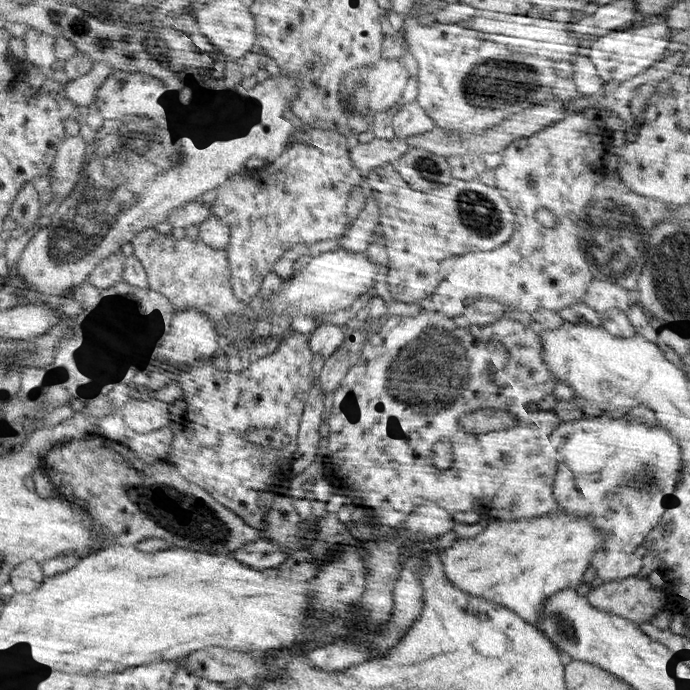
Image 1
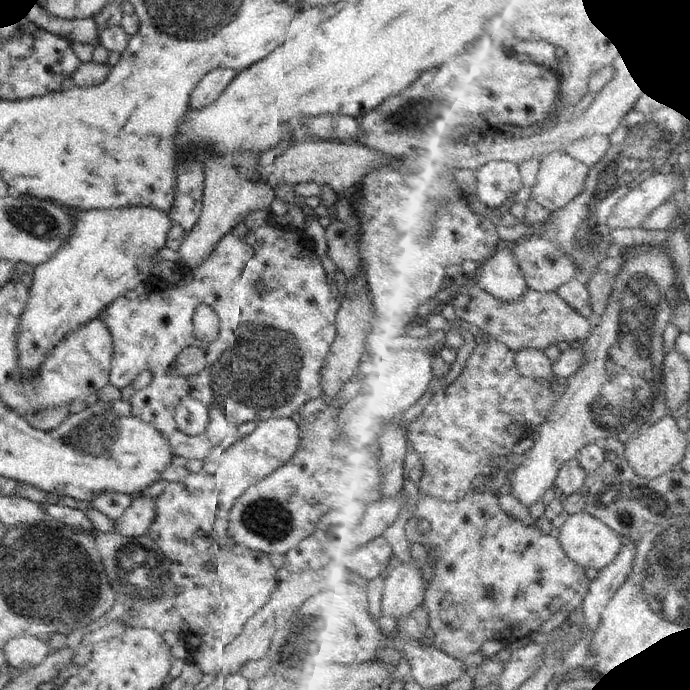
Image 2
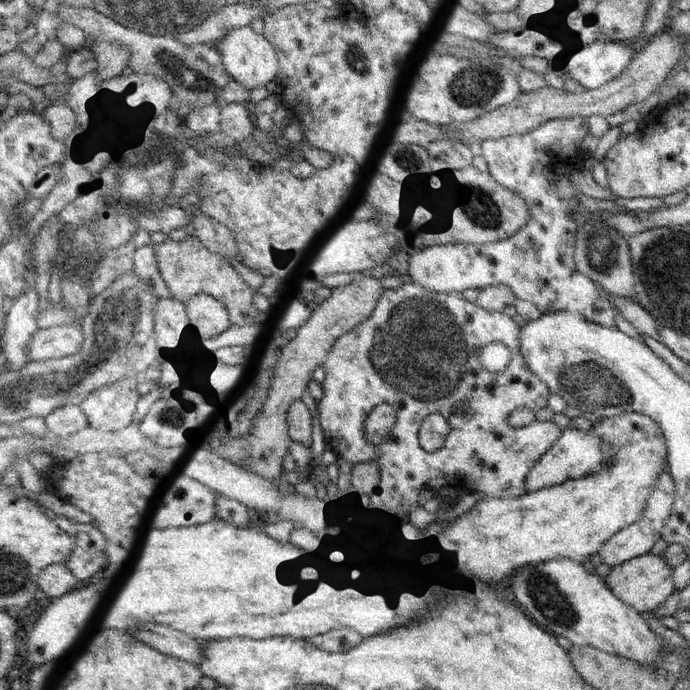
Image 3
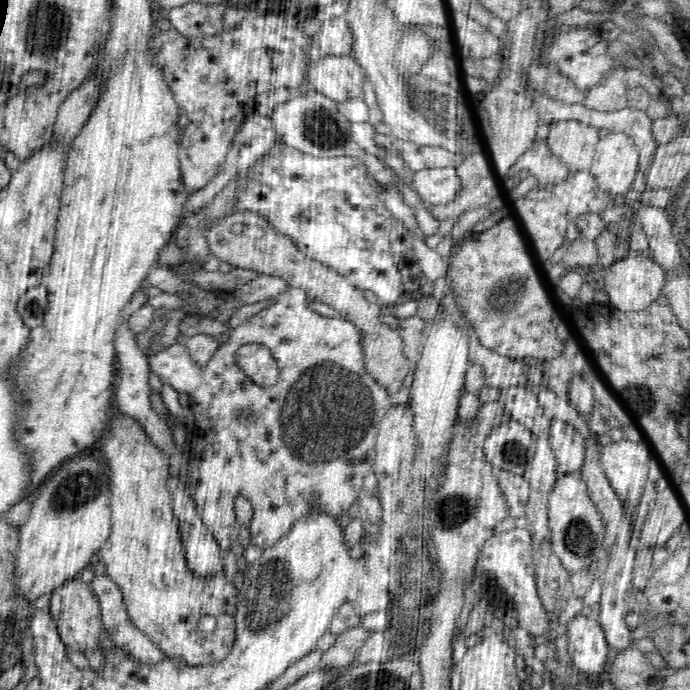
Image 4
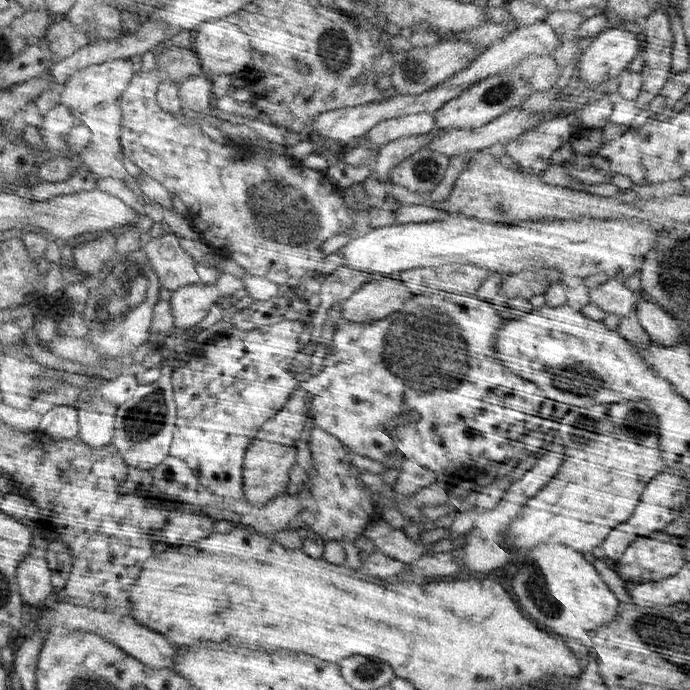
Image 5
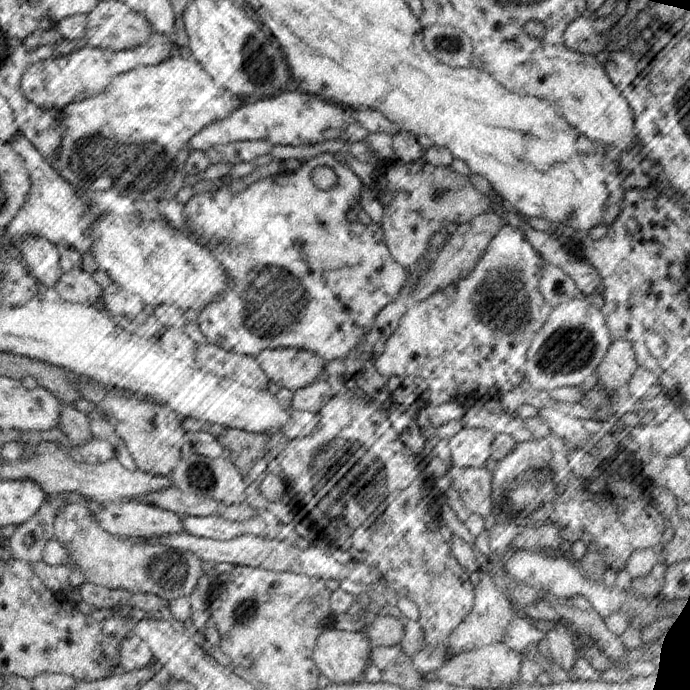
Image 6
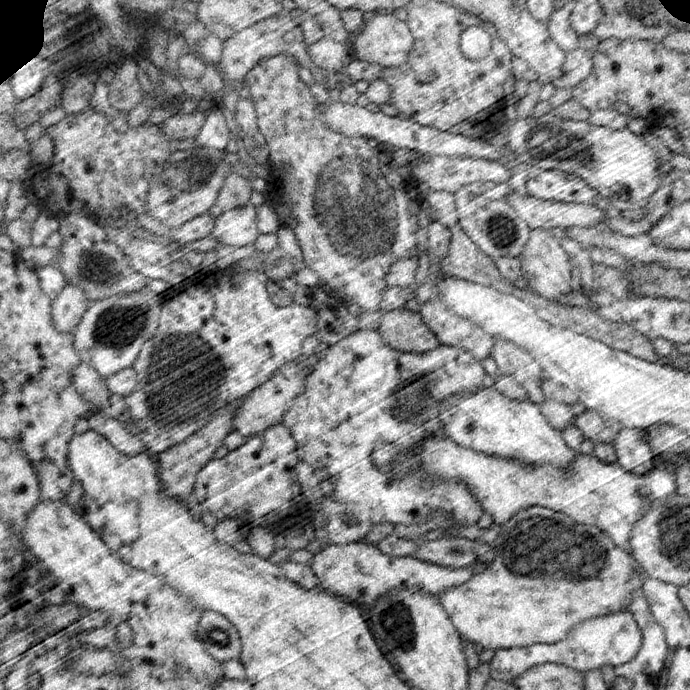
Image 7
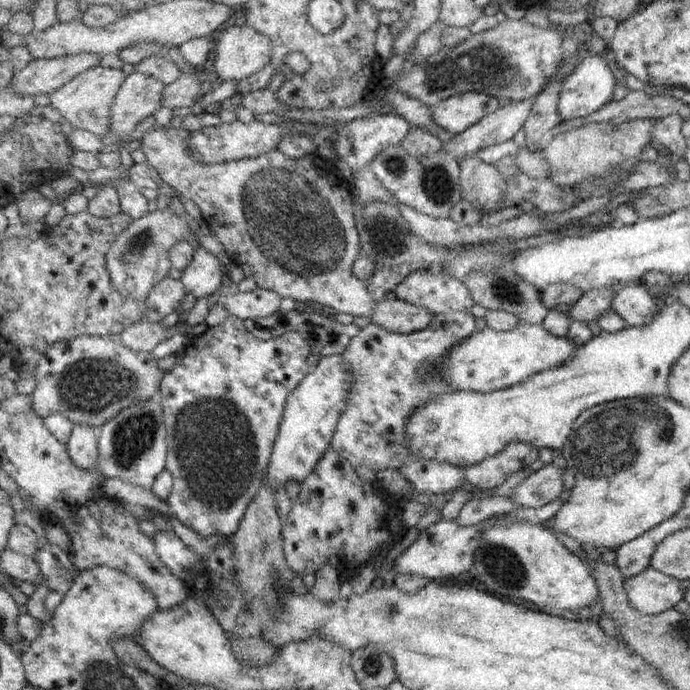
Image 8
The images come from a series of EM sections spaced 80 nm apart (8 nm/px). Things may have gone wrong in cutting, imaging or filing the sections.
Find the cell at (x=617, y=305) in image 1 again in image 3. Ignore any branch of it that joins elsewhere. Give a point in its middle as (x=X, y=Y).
(x=581, y=290)

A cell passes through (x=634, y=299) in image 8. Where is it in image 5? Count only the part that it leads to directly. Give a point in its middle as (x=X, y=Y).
(x=661, y=328)

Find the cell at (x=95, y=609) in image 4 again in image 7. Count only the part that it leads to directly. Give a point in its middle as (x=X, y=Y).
(x=552, y=688)

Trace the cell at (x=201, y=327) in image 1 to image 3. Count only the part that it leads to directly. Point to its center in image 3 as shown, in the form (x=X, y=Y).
(x=209, y=316)

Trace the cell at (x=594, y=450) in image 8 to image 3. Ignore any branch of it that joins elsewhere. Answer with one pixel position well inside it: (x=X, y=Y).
(x=573, y=520)

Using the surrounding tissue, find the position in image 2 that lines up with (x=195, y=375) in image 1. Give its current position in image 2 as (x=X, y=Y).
(x=481, y=242)

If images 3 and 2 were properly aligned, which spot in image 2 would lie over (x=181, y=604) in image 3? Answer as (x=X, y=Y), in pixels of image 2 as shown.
(x=356, y=24)

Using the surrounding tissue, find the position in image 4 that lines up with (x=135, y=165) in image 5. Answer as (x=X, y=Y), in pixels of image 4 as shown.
(x=534, y=182)

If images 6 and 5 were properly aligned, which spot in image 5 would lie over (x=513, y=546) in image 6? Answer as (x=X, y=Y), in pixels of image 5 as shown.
(x=117, y=226)

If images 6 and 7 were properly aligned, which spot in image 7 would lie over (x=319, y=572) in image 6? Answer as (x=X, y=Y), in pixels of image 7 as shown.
(x=394, y=122)

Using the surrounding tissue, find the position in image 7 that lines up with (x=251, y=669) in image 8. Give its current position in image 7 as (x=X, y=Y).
(x=108, y=572)

